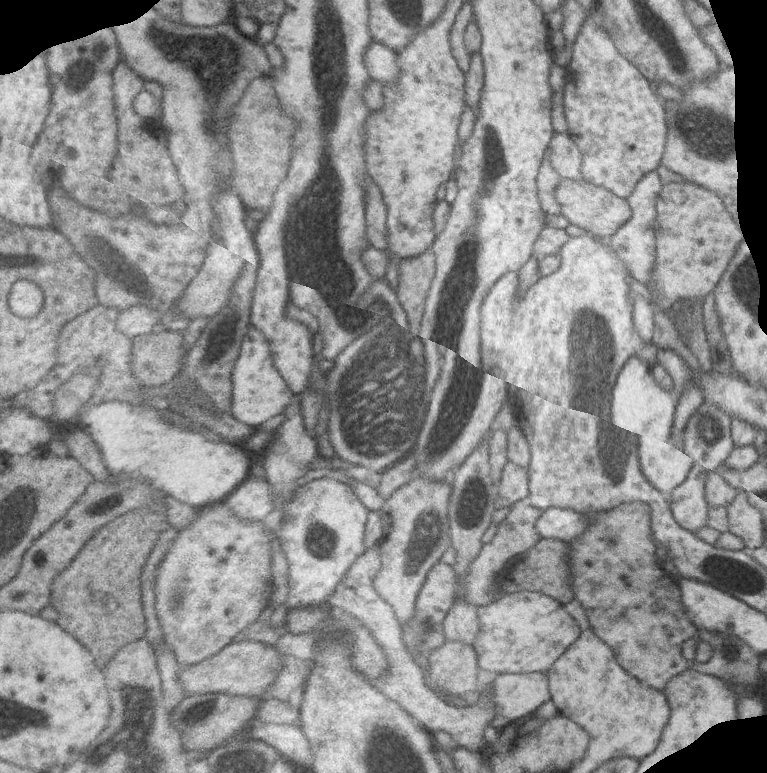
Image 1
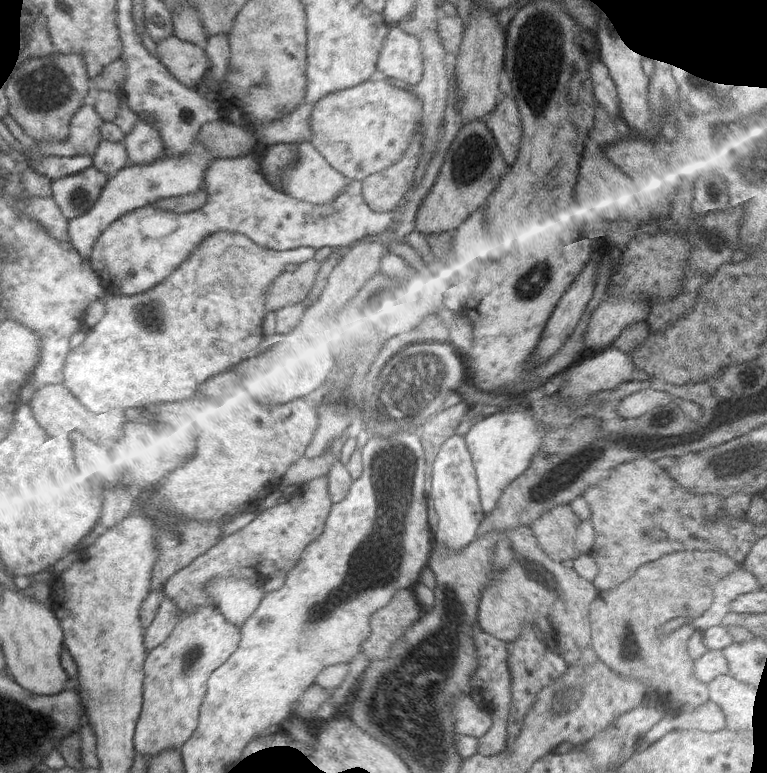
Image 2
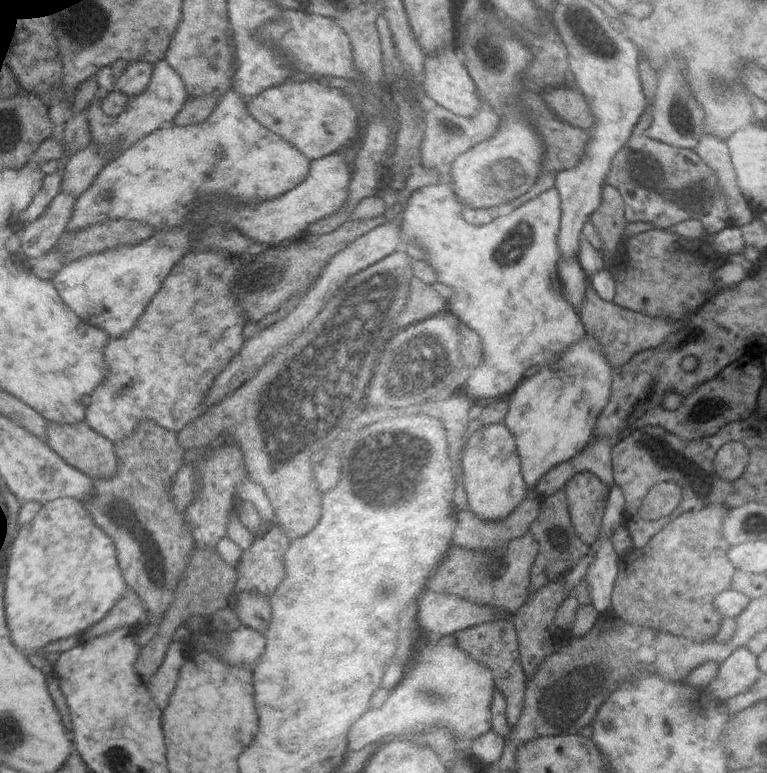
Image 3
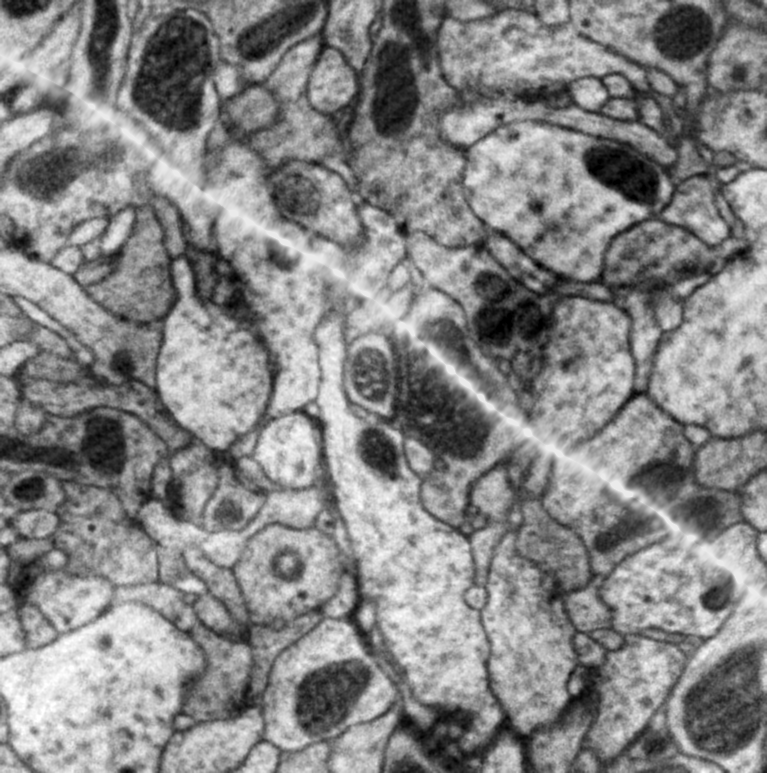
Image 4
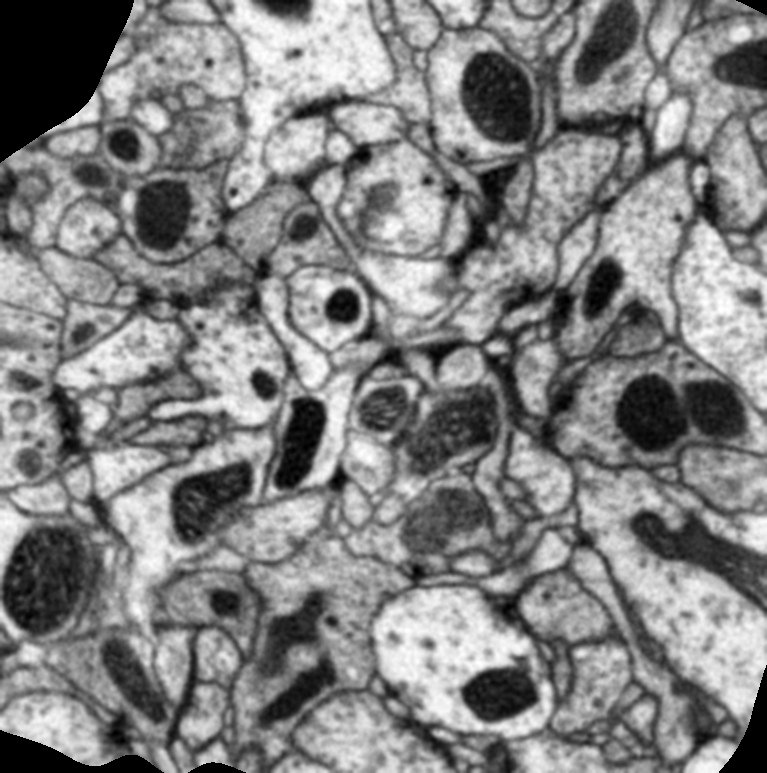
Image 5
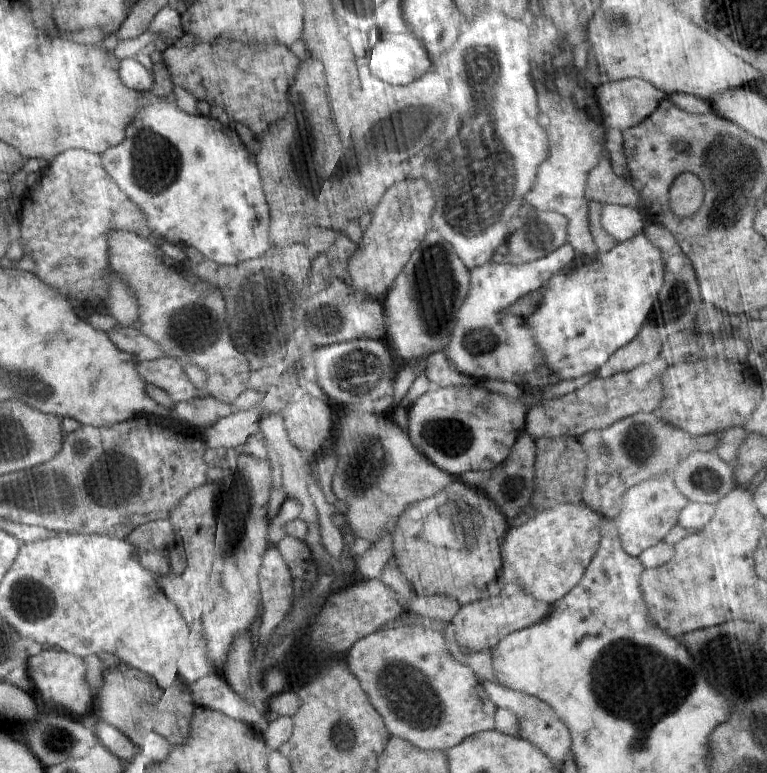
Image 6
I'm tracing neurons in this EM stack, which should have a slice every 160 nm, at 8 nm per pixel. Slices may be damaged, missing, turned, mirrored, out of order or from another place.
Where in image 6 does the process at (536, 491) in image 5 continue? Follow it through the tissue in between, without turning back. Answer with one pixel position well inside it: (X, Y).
(168, 374)

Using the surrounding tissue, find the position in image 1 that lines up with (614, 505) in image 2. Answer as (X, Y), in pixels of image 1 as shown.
(133, 399)

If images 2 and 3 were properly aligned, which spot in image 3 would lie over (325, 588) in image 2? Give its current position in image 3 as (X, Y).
(337, 634)

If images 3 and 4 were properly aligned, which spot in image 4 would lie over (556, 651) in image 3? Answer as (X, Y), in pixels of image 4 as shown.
(201, 641)

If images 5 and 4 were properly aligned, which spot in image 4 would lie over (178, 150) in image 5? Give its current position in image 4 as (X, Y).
(97, 504)

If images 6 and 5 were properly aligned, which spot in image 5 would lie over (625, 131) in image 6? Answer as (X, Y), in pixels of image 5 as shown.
(59, 482)

